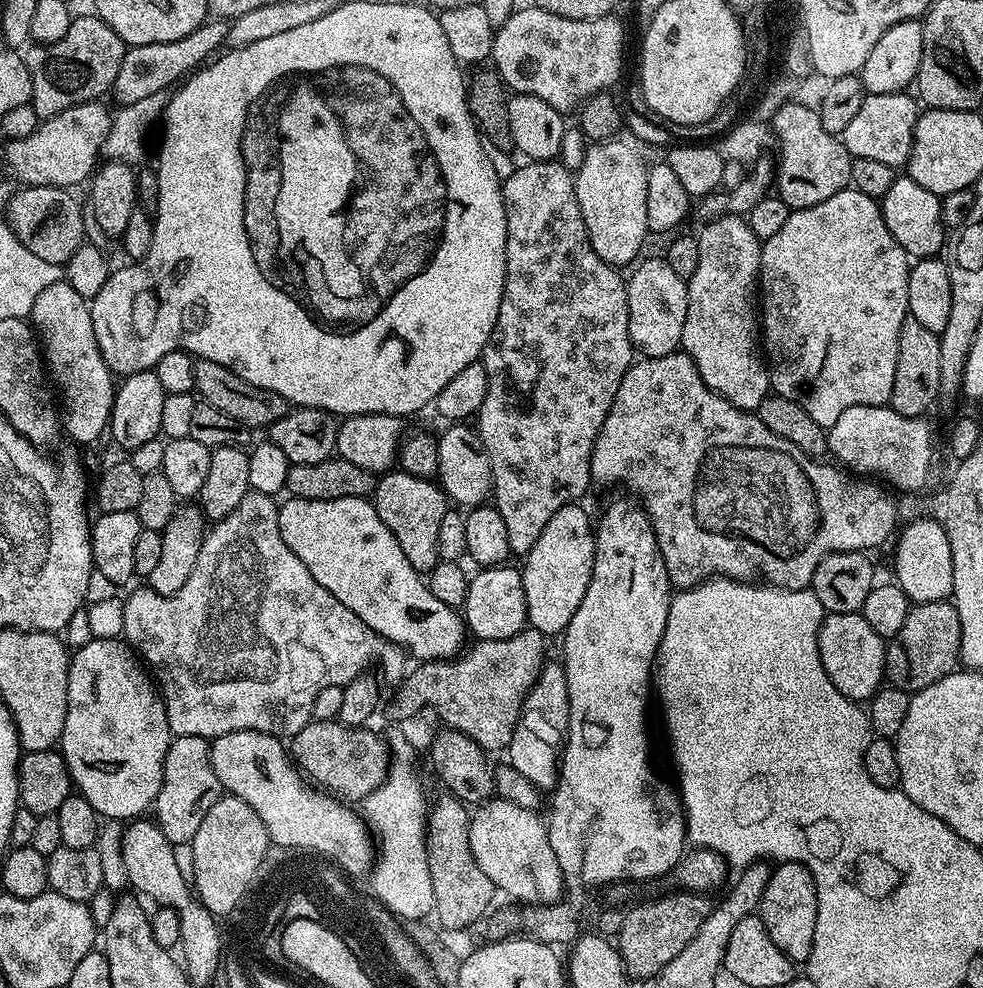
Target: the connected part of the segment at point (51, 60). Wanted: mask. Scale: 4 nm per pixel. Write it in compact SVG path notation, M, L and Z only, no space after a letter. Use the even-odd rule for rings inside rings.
M89 14L73 19L70 30L66 30L66 38L53 44L36 44L28 50L26 59L32 79L30 103L40 117L47 118L57 116L70 106L100 100L118 78L118 66L122 66L126 45L99 16Z

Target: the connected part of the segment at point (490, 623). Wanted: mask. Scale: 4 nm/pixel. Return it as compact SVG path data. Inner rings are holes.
M497 566L480 568L477 576L473 575L468 582L466 602L462 609L462 619L469 633L473 632L476 640L497 640L514 638L514 634L524 631L528 622L526 594L522 586L520 568Z

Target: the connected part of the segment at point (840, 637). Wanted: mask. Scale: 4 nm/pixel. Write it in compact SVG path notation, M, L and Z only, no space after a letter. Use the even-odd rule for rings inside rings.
M830 612L825 615L818 633L818 650L822 666L846 698L867 702L885 683L886 642L874 634L870 622L860 612Z

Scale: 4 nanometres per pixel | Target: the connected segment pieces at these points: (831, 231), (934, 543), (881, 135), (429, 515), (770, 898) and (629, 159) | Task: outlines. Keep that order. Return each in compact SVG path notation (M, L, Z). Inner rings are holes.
M854 187L843 188L834 198L826 198L826 202L818 202L818 206L798 208L789 211L786 223L779 228L774 238L763 241L760 245L760 275L758 277L758 308L762 313L762 352L766 357L768 383L771 391L777 396L784 396L794 403L800 404L818 426L825 430L832 428L842 410L850 410L850 406L887 405L894 390L894 370L898 366L898 334L902 330L902 322L909 319L908 314L908 269L910 257L907 252L894 242L890 230L886 230L886 222L880 213L880 205Z
M935 518L916 520L899 529L900 541L896 544L895 583L908 596L913 605L947 601L954 586L954 562L950 554L950 538Z
M907 91L894 94L868 94L842 135L846 150L854 158L871 158L897 170L908 163L912 149L914 126L918 115L917 101L908 97ZM916 103L916 104L915 104Z
M389 470L377 479L374 503L378 518L382 518L390 534L398 538L398 546L402 546L402 554L406 554L410 566L421 574L431 572L433 566L441 561L438 525L442 522L442 514L450 511L450 501L444 495L444 489L435 479L418 478L403 470Z
M790 860L777 863L772 868L770 878L766 882L766 890L762 890L758 915L762 926L766 926L766 934L770 934L770 938L774 941L774 946L778 946L778 950L782 950L782 954L786 954L786 958L790 958L793 964L807 965L810 950L814 950L814 926L818 922L818 894L814 878L805 864L801 864L798 860Z
M615 138L589 143L584 149L582 166L574 172L576 197L588 227L590 246L598 258L613 266L631 265L641 255L639 252L644 239L650 236L646 222L646 174L649 165L644 164L643 158L621 140Z

